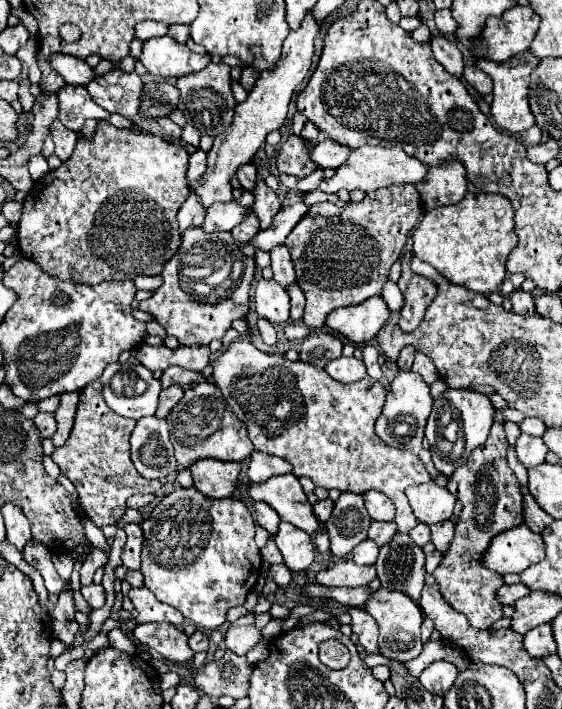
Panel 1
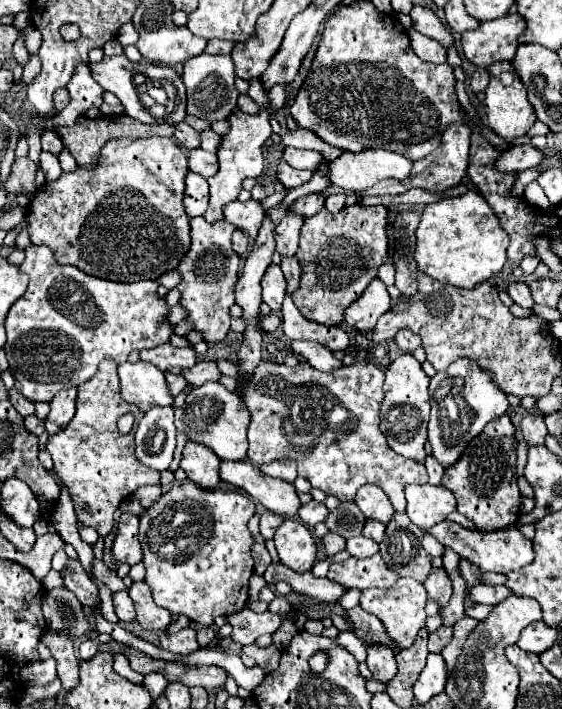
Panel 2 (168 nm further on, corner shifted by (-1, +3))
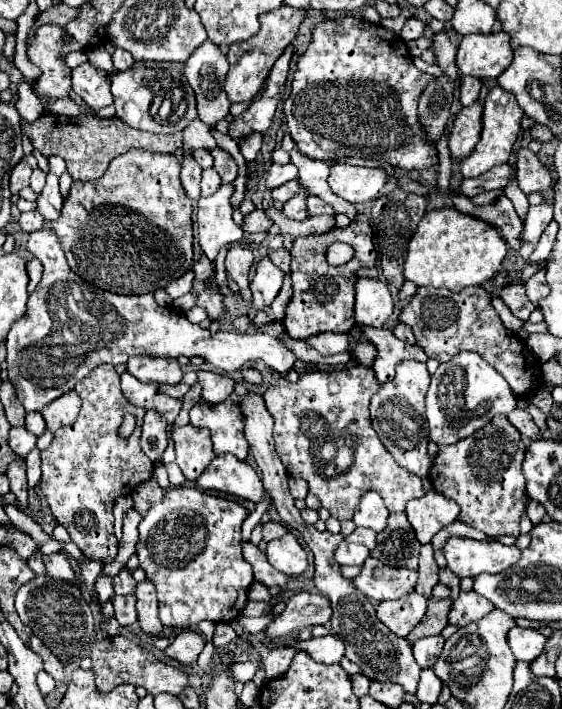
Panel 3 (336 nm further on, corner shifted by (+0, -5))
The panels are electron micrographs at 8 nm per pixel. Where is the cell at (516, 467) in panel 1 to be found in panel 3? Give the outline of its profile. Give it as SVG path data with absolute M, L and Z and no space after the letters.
M530 501L528 507L526 507L526 515L528 515L528 519L530 519L534 525L538 525L538 523L542 521L542 517L546 515L546 511L544 511L544 507L542 507L538 501Z

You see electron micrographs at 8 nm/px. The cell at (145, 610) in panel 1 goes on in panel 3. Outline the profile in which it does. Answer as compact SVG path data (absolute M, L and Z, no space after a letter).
M142 581L136 585L136 609L138 609L138 621L144 633L148 635L158 635L162 631L162 623L158 619L158 599L156 599L156 589L152 581Z

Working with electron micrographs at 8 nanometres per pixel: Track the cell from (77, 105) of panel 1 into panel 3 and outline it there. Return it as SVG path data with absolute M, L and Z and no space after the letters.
M88 61L72 69L72 89L84 99L84 103L92 109L112 105L110 79L108 71L96 69Z

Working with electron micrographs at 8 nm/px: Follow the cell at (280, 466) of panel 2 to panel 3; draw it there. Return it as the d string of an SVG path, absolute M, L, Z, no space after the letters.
M290 477L290 493L292 493L294 499L306 499L308 483L300 477Z

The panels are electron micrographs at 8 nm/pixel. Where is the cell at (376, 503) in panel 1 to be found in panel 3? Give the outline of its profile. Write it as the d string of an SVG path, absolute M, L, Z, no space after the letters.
M374 491L364 493L362 501L356 507L352 521L358 527L368 527L368 529L380 533L380 529L384 529L384 525L386 525L386 519L388 519L388 509L384 507L382 497Z

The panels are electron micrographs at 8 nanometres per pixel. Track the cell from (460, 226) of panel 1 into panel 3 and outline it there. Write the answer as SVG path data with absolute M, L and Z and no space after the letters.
M442 207L428 211L408 243L408 255L404 261L404 277L418 287L446 287L460 291L470 285L482 285L492 279L500 269L506 255L506 243L498 229L492 225L464 215L454 207Z

